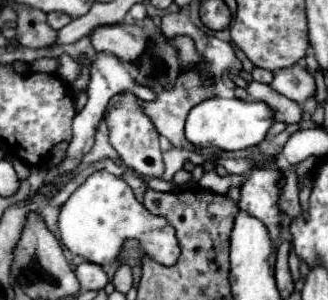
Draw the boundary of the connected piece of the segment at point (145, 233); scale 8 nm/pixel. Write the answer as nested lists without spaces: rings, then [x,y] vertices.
[[[96,171],[92,173],[70,197],[68,201],[62,205],[60,215],[58,215],[58,227],[60,227],[60,239],[62,243],[70,249],[72,255],[80,255],[82,259],[96,263],[96,265],[112,265],[116,261],[122,259],[122,249],[126,245],[126,241],[136,239],[142,245],[142,251],[152,257],[156,263],[170,267],[178,261],[180,257],[180,243],[176,237],[176,229],[168,223],[168,219],[164,219],[162,215],[154,215],[150,213],[132,193],[132,189],[128,187],[128,183],[122,177],[116,177],[108,171]]]

